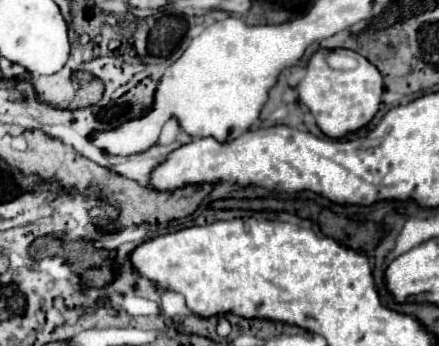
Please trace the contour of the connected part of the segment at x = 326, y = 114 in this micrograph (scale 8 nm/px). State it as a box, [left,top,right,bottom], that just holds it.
[298,51,384,139]

